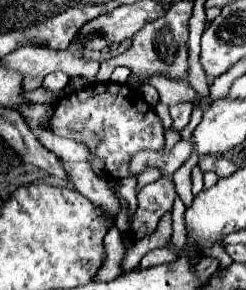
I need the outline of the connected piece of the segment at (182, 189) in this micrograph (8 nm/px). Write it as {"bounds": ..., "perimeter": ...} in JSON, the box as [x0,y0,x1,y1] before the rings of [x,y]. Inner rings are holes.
{"bounds":[172,153,198,208],"perimeter":[[[192,153],[190,160],[172,176],[172,178],[174,178],[174,184],[176,184],[176,188],[178,188],[178,196],[180,196],[180,200],[184,202],[186,208],[188,208],[188,206],[192,204],[192,200],[194,200],[194,196],[192,196],[192,180],[190,180],[190,174],[192,174],[192,170],[198,166],[198,162],[198,155]]]}

